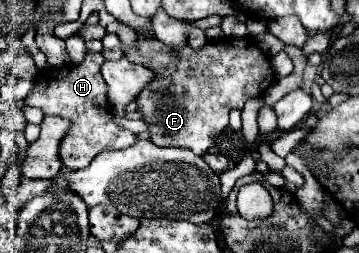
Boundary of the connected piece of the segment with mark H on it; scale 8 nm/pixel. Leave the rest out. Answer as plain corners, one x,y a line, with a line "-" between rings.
87,52
81,66
69,66
65,70
51,72
49,76
41,78
35,84
35,88
29,92
29,96
25,98
27,106
37,106
45,114
65,116
73,122
71,132
61,140
61,146
59,146
61,162
63,162
63,166
67,166
71,170
89,166
91,160
107,148
127,148
127,146
135,144
135,140
137,140
137,136
133,132
117,128
111,120
109,102
105,96
105,80
99,72
101,64
103,64
101,54

